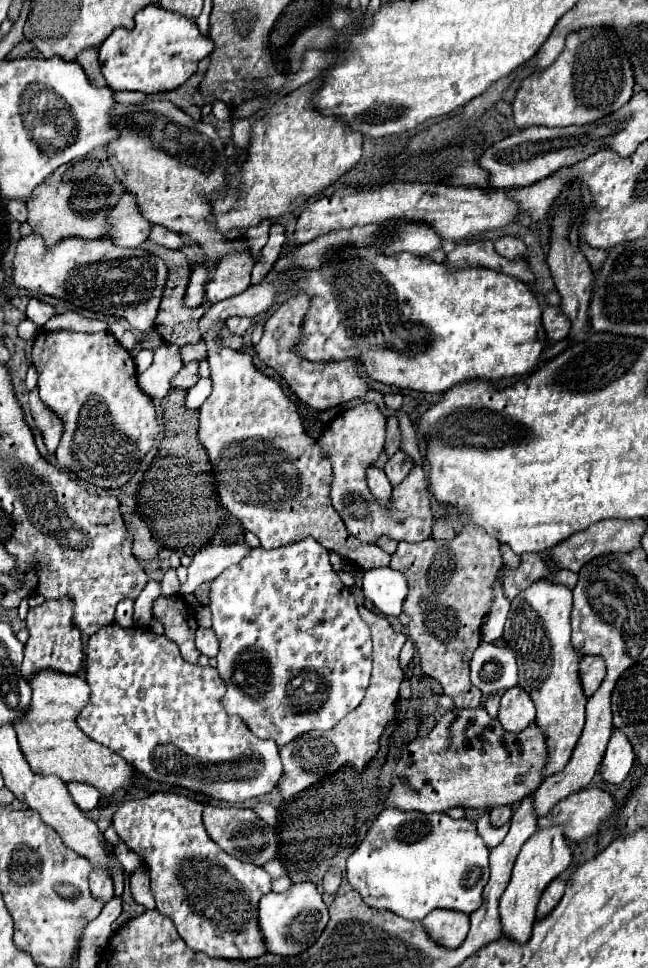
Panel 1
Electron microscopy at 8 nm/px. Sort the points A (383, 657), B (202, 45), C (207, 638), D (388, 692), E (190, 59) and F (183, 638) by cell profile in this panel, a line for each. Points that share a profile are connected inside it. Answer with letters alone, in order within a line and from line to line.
A D
B E
C
F

